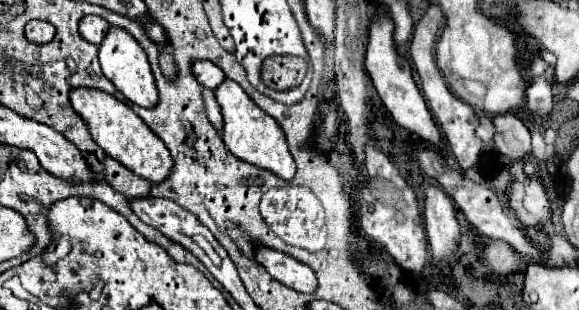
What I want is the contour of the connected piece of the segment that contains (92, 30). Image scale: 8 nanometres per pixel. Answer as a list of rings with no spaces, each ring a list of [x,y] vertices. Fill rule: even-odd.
[[[85,16],[79,22],[79,34],[91,44],[101,44],[107,30],[109,30],[109,22],[101,16]]]

